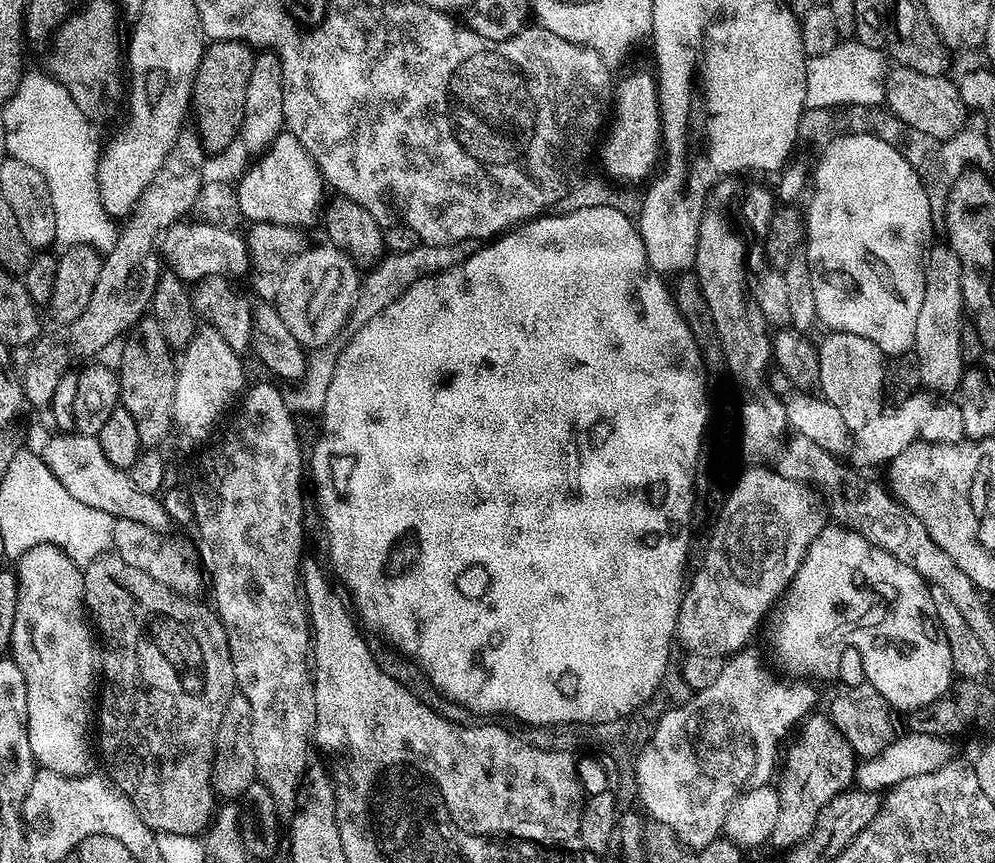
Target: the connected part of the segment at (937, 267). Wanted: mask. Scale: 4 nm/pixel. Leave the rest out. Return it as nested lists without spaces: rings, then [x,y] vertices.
[[[947,245],[931,247],[925,255],[923,282],[923,302],[918,312],[913,344],[916,367],[920,383],[929,393],[948,396],[959,389],[966,365],[961,358],[961,322],[964,319],[961,263]]]

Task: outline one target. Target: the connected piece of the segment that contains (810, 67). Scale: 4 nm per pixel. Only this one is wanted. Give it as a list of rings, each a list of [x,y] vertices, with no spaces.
[[[857,40],[841,41],[834,50],[827,54],[812,56],[807,59],[806,70],[806,104],[807,109],[824,108],[830,110],[834,107],[847,107],[852,105],[866,105],[868,107],[877,107],[885,103],[885,82],[887,80],[888,63],[885,53],[879,49],[870,46],[863,46]]]

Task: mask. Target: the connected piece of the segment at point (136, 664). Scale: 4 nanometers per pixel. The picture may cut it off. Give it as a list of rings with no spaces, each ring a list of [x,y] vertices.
[[[109,550],[94,558],[83,569],[84,574],[84,606],[90,613],[91,619],[97,625],[108,624],[109,632],[102,636],[102,644],[108,647],[108,657],[103,657],[102,672],[108,675],[108,688],[101,687],[98,692],[98,704],[108,708],[108,716],[99,717],[98,720],[98,740],[104,743],[104,749],[99,749],[98,756],[104,759],[103,771],[107,779],[115,787],[123,792],[124,797],[134,805],[137,814],[143,816],[148,827],[157,833],[170,832],[172,834],[186,834],[196,836],[207,829],[213,815],[214,793],[212,790],[212,763],[214,762],[214,750],[216,749],[216,739],[218,738],[218,726],[222,722],[222,714],[226,714],[226,706],[230,698],[238,690],[236,679],[234,678],[234,662],[230,654],[230,642],[226,638],[224,623],[211,607],[199,604],[199,599],[179,596],[174,590],[162,586],[162,582],[154,582],[150,574],[142,574],[138,566],[130,566],[122,557],[117,556],[115,551]]]

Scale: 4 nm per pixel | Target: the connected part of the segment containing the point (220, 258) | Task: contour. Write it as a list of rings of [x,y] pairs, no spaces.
[[[186,220],[176,221],[169,225],[161,235],[158,250],[169,271],[175,273],[179,279],[185,282],[197,282],[218,275],[234,277],[246,270],[249,271],[250,261],[248,259],[247,241],[241,233],[207,224],[203,220],[195,221],[190,224],[188,224],[190,221]]]

